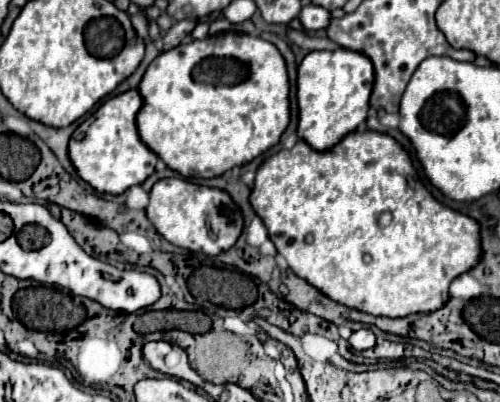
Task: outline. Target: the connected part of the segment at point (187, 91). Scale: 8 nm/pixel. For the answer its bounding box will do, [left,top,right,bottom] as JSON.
[137,30,289,178]

